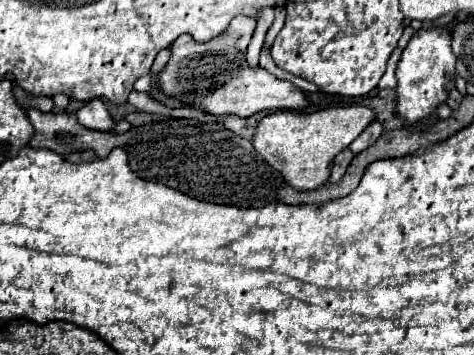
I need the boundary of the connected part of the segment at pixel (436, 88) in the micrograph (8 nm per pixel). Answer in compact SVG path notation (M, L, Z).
M437 26L421 28L411 38L407 48L403 50L401 62L397 66L397 82L399 82L399 86L397 86L397 116L403 118L405 122L419 122L419 120L427 118L429 114L433 114L437 110L437 106L447 100L451 86L455 88L453 76L455 76L455 54L451 50L451 32L447 28L437 28Z

